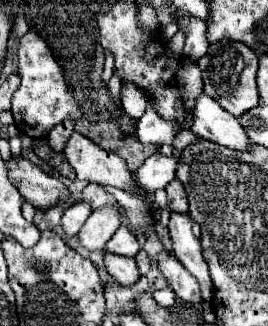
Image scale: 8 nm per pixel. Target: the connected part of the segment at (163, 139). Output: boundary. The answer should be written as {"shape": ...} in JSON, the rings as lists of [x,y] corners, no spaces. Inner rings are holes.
{"shape":[[[147,103],[145,115],[137,123],[137,139],[141,143],[153,143],[153,145],[173,145],[175,129],[171,123],[167,123],[155,109],[151,109],[153,103]]]}

